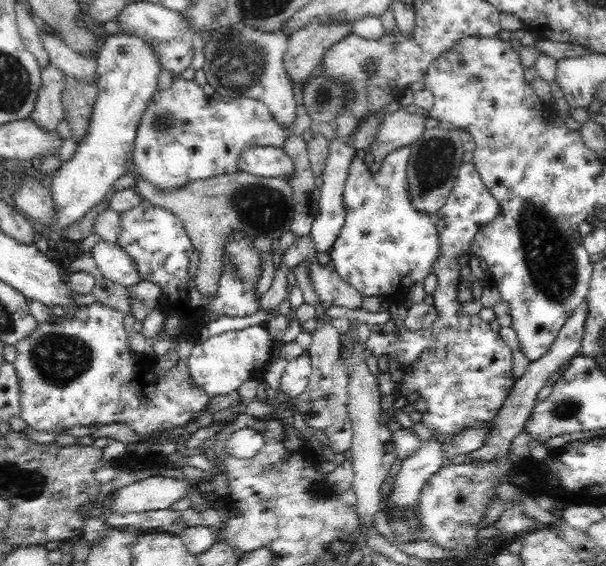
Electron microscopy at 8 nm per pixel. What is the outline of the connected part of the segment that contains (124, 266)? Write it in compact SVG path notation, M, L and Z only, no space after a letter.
M100 239L91 249L91 255L103 277L128 288L139 282L138 268L116 242Z

